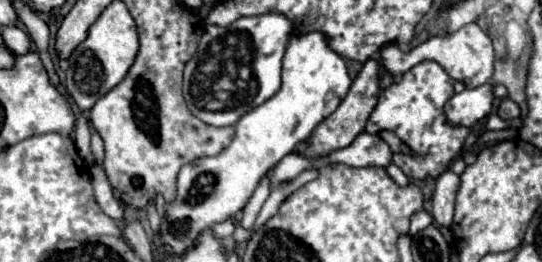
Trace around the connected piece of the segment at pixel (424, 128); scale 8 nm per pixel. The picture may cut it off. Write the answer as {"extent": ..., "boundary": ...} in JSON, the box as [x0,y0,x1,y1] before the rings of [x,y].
{"extent":[367,60,471,180],"boundary":[[[433,60],[419,62],[407,70],[399,82],[393,82],[389,88],[381,90],[379,102],[367,120],[367,130],[391,130],[411,148],[411,154],[393,154],[393,164],[399,166],[405,176],[415,180],[425,180],[427,176],[437,178],[447,170],[455,154],[461,152],[461,146],[471,128],[453,126],[447,122],[443,106],[451,96],[453,78]]]}

